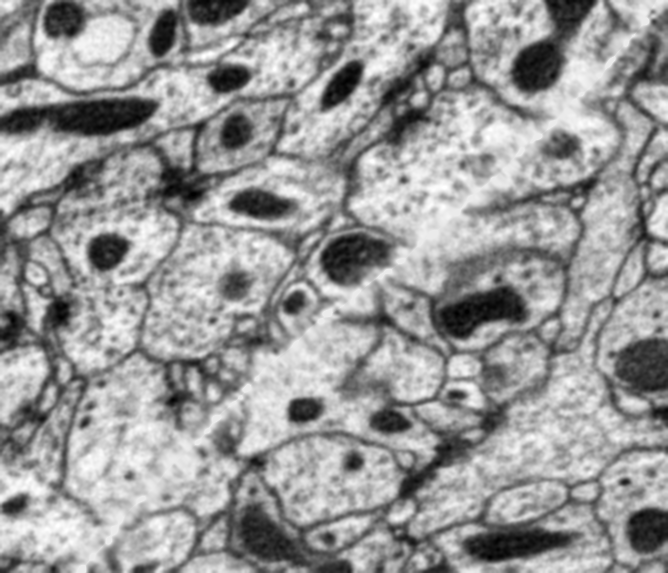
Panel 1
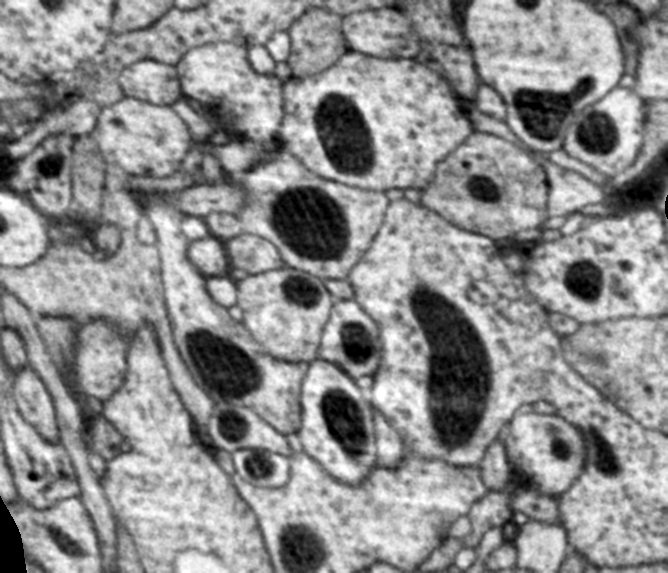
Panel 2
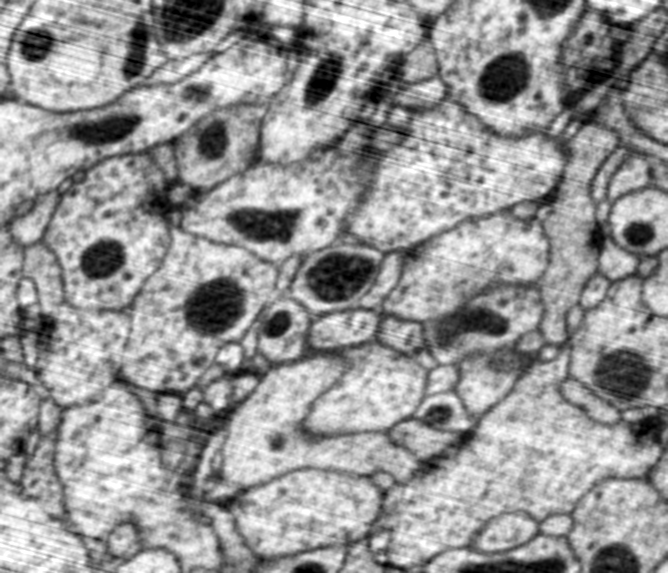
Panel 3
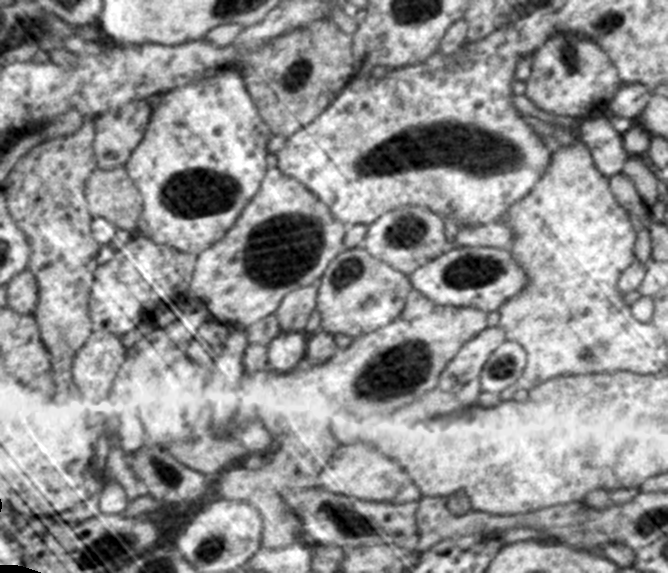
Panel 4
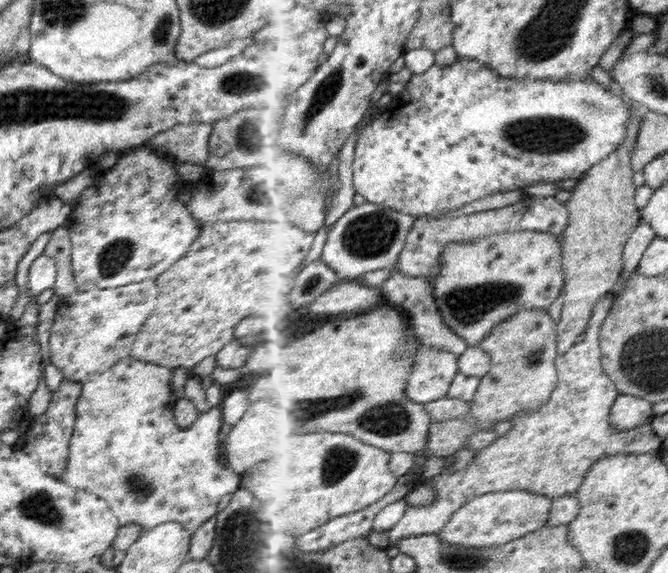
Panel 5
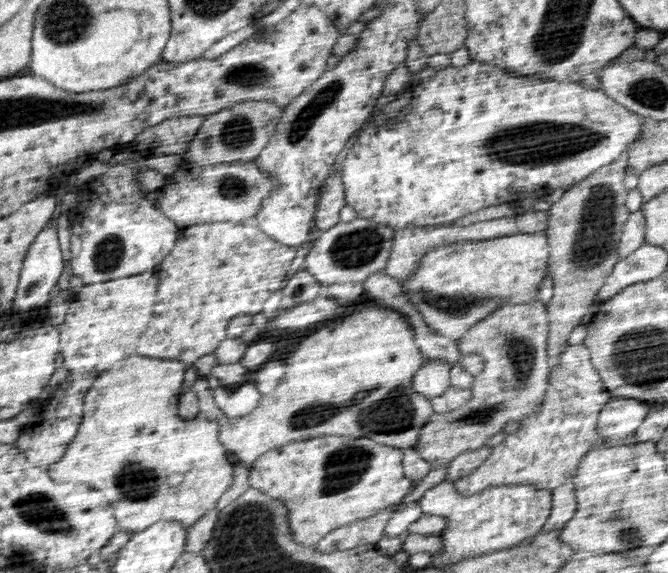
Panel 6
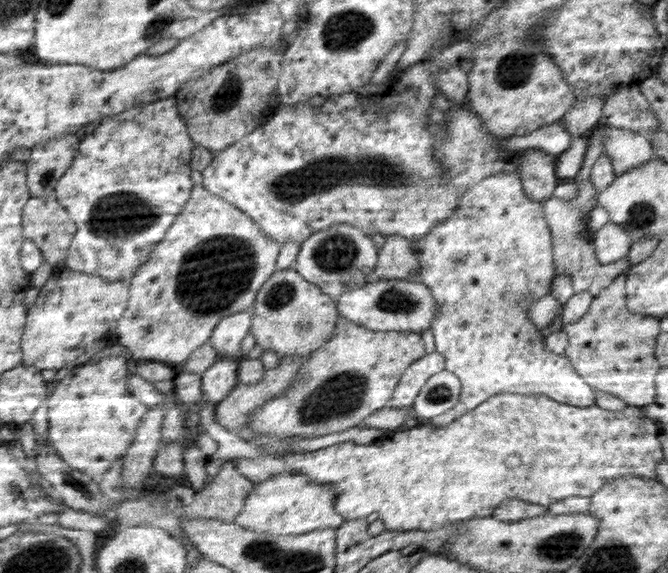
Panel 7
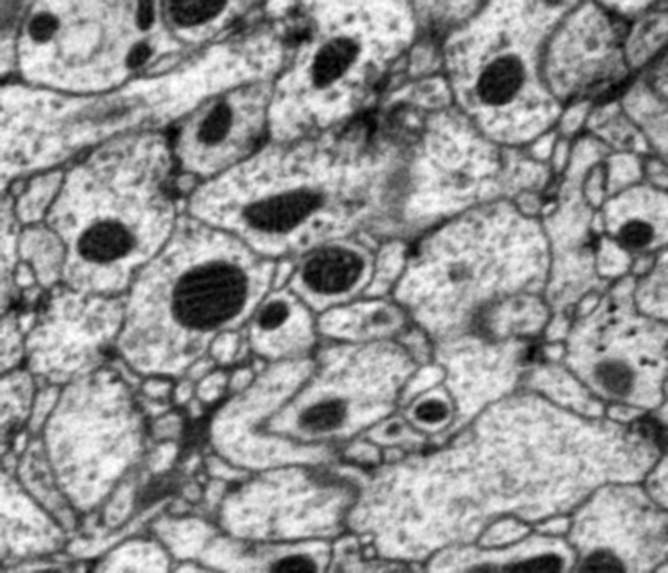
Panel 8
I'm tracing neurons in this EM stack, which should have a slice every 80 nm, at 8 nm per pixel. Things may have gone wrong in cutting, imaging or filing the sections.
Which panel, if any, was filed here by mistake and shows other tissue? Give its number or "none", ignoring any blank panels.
none

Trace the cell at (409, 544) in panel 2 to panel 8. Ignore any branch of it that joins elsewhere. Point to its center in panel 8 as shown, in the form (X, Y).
(492, 252)

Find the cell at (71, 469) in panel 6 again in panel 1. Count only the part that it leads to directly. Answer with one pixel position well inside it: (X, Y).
(122, 451)

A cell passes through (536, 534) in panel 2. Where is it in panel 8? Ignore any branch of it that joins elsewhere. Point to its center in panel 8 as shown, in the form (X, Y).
(624, 170)

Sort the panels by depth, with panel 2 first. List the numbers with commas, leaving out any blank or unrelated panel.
2, 4, 7, 8, 3, 1, 5, 6

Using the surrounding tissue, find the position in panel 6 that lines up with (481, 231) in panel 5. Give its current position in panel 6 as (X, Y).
(474, 242)

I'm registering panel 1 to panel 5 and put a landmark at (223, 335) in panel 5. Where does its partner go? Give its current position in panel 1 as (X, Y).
(219, 332)

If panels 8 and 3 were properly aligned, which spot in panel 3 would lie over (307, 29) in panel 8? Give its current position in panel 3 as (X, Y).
(303, 37)

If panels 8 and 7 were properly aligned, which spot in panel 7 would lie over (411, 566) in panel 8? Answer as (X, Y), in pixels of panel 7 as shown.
(413, 539)

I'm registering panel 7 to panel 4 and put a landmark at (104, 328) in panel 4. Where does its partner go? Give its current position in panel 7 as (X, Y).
(34, 365)

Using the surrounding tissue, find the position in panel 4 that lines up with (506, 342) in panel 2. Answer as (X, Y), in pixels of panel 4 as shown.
(452, 93)

